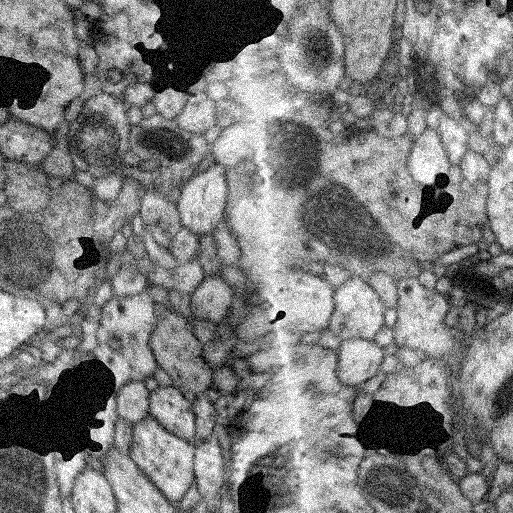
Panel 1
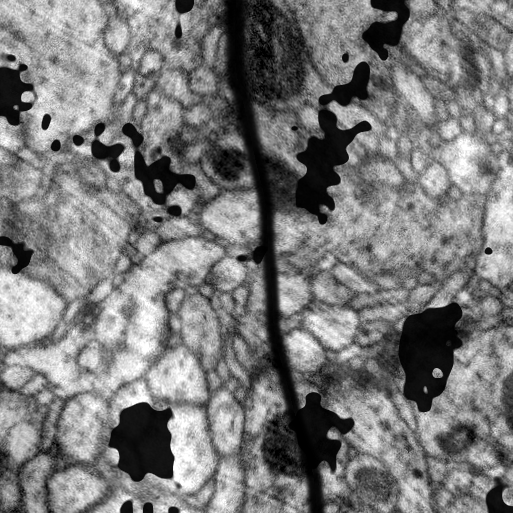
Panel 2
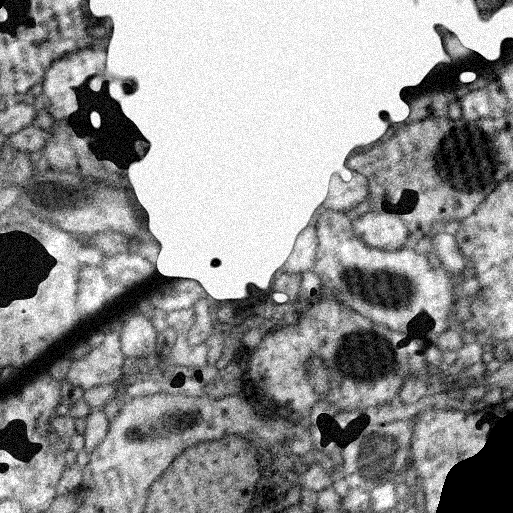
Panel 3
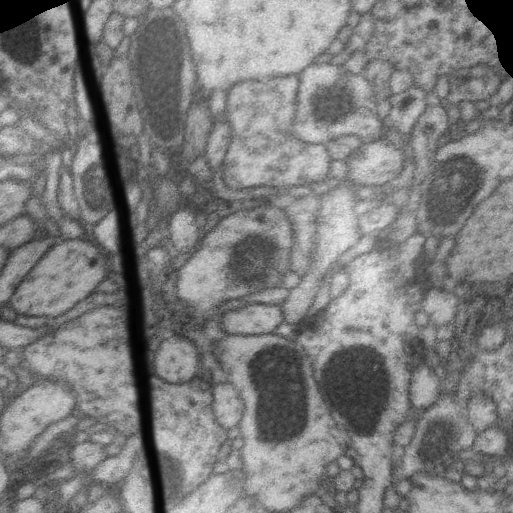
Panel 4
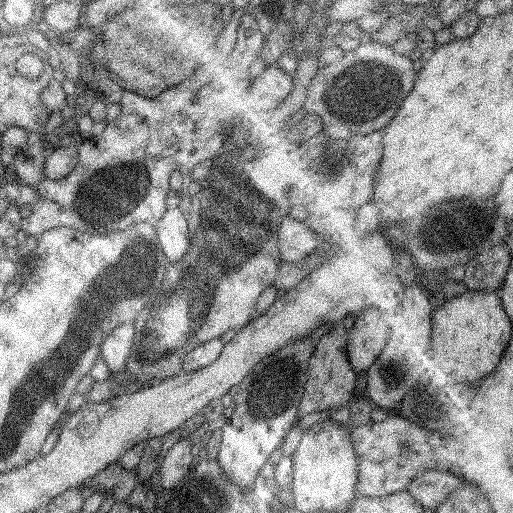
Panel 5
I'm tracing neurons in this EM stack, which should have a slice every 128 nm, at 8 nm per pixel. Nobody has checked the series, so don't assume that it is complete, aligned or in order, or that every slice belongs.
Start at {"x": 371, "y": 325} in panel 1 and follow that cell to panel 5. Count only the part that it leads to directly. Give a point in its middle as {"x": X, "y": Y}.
{"x": 115, "y": 349}

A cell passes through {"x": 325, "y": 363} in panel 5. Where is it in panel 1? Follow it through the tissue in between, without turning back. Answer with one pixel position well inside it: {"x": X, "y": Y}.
{"x": 175, "y": 351}

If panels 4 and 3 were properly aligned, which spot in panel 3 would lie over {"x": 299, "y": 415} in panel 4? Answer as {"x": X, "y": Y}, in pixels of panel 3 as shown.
{"x": 409, "y": 311}

